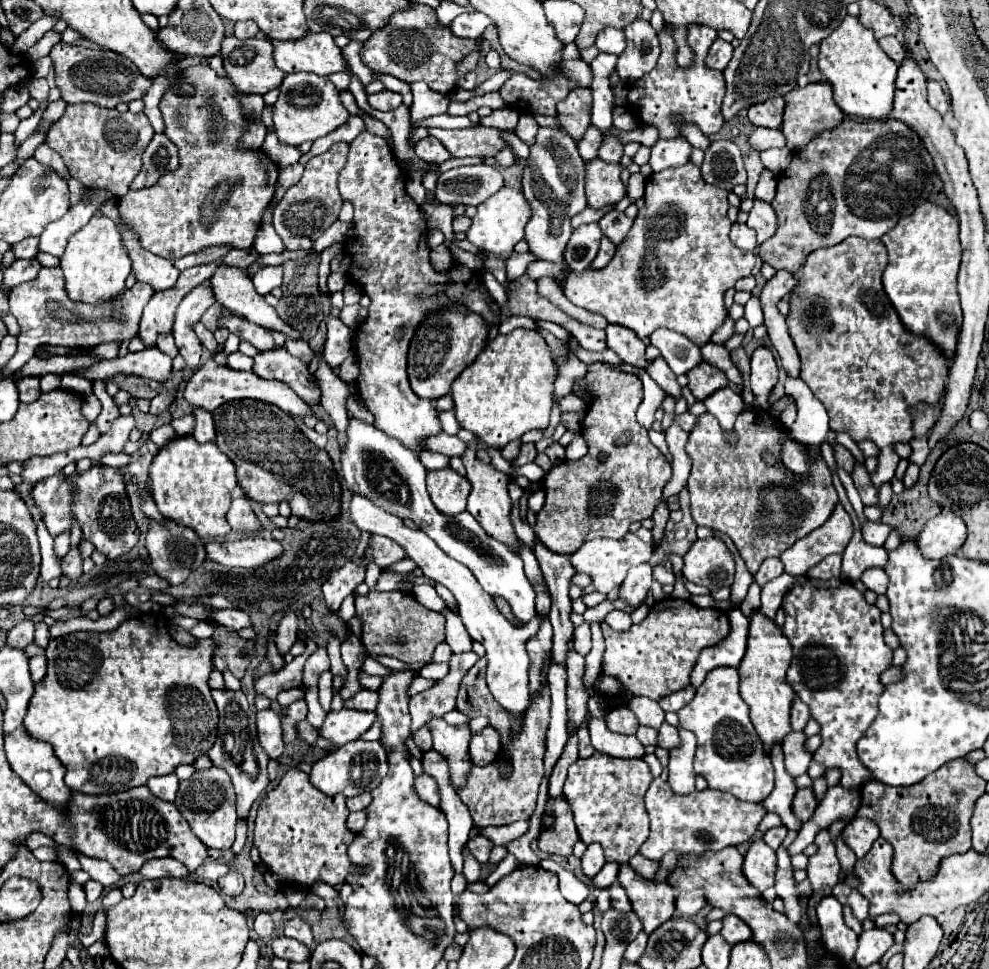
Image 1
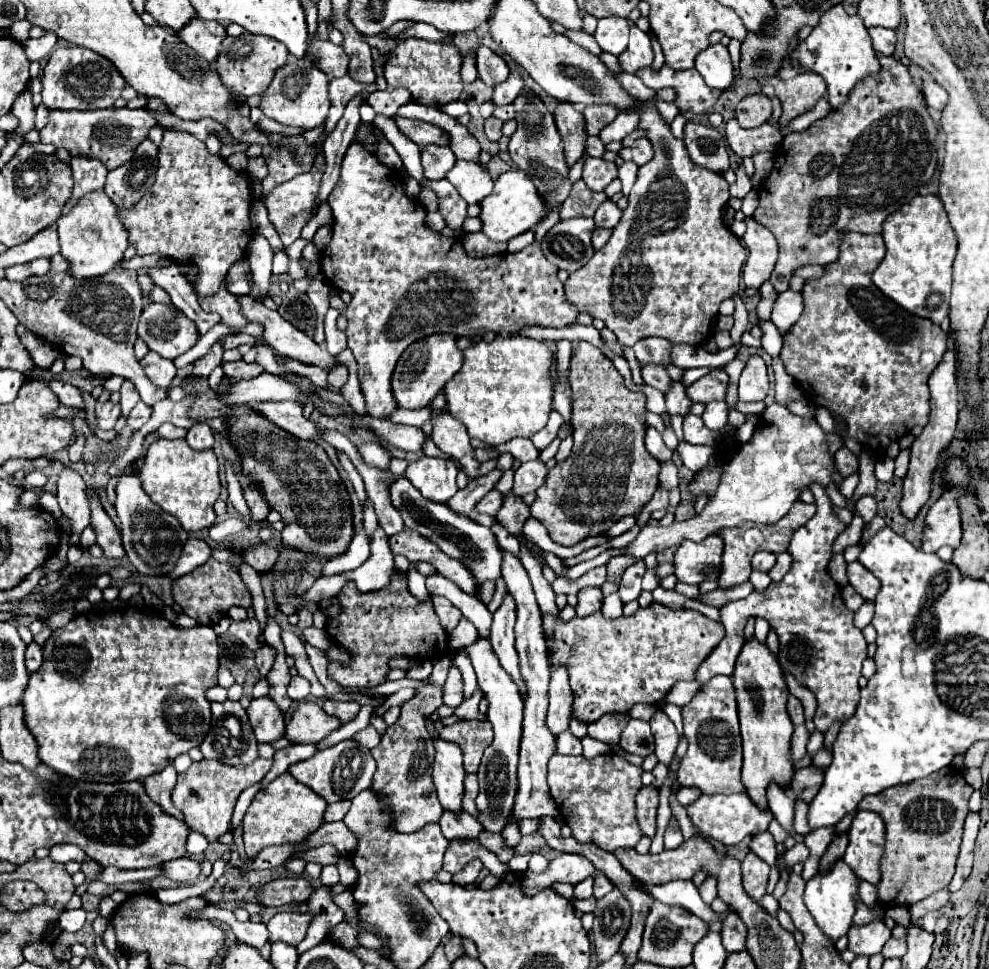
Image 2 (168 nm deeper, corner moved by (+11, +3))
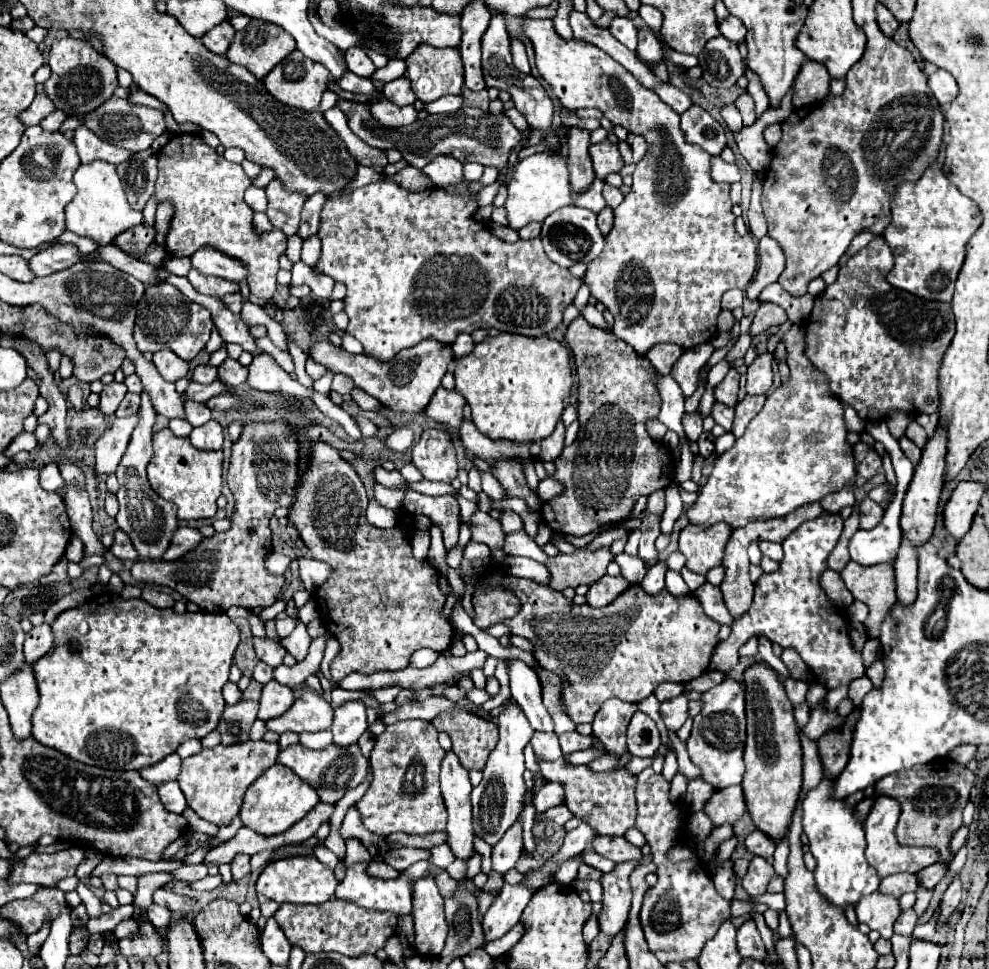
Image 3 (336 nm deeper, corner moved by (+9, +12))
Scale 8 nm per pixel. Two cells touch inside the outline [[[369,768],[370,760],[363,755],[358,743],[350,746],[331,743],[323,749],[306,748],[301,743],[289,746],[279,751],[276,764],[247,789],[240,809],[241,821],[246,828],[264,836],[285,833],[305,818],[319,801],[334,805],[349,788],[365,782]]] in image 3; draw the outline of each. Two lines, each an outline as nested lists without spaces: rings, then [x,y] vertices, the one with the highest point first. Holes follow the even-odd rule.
[[[301,743],[295,744],[280,750],[276,763],[293,770],[298,778],[302,778],[307,784],[313,786],[314,790],[317,790],[321,802],[330,803],[330,805],[340,801],[349,788],[355,788],[361,782],[365,782],[371,768],[369,758],[363,755],[358,743],[350,746],[336,746],[331,743],[323,749],[311,749],[302,746]]]
[[[276,763],[247,789],[240,809],[240,818],[243,825],[253,832],[274,836],[291,829],[295,823],[305,818],[319,801],[317,790],[314,790],[313,786],[298,778],[287,766]]]

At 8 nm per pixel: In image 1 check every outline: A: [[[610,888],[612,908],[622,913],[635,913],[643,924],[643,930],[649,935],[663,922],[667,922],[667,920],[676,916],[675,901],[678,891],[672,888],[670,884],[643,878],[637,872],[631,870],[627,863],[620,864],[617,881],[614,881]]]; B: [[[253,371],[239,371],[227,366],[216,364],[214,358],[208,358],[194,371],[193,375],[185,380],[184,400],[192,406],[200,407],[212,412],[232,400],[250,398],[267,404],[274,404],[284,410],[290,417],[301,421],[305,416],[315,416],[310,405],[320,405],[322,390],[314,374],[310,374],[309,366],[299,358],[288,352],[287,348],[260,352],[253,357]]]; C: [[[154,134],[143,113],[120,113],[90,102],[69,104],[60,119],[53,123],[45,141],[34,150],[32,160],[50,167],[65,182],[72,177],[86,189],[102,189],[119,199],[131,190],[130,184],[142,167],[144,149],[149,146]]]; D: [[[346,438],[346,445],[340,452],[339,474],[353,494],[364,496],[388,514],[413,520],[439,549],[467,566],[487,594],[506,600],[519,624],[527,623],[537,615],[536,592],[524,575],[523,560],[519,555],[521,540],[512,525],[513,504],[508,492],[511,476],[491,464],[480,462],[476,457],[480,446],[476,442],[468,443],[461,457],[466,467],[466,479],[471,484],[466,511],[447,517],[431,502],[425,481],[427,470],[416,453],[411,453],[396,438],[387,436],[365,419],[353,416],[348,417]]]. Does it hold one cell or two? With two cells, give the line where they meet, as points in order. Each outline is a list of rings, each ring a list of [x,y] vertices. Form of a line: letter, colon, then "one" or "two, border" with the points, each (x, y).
A: two, border (617, 880), (626, 892), (633, 912)
B: two, border (253, 370), (256, 374), (267, 379), (274, 378), (284, 381), (309, 405)
C: two, border (45, 141), (63, 159), (71, 176)
D: two, border (466, 511), (491, 537), (494, 537), (518, 554)

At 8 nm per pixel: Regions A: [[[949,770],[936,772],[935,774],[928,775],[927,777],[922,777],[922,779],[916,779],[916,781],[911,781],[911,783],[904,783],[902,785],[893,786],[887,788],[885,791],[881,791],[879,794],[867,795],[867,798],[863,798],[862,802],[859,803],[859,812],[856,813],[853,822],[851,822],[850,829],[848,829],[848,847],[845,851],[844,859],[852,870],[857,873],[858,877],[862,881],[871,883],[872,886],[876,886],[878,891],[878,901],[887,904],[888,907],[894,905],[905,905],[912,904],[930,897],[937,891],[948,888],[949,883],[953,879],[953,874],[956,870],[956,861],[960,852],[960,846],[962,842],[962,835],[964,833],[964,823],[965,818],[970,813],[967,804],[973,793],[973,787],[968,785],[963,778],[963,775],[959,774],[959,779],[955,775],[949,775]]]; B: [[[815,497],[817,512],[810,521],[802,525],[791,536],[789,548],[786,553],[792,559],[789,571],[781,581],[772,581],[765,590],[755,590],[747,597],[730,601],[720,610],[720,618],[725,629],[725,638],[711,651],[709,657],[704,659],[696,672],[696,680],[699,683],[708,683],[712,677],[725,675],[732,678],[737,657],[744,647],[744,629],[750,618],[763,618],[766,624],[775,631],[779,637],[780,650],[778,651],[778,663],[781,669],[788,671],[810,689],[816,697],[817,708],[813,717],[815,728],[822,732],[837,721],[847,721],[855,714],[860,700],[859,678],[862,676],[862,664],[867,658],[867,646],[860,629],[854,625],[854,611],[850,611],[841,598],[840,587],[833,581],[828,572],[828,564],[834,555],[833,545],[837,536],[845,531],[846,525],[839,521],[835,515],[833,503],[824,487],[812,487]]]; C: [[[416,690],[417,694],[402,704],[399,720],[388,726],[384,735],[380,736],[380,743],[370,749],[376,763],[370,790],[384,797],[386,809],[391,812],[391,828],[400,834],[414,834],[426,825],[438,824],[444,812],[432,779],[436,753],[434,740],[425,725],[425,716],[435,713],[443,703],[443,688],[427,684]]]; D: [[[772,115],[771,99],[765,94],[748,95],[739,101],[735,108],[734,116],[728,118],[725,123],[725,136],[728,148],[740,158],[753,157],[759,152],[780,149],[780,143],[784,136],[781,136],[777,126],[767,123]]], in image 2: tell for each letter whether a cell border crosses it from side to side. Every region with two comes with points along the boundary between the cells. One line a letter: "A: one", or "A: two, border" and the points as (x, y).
A: two, border (860, 810), (876, 812), (885, 827), (881, 875), (876, 886)
B: one
C: one
D: two, border (734, 115), (738, 123), (744, 128), (752, 128), (766, 122)

